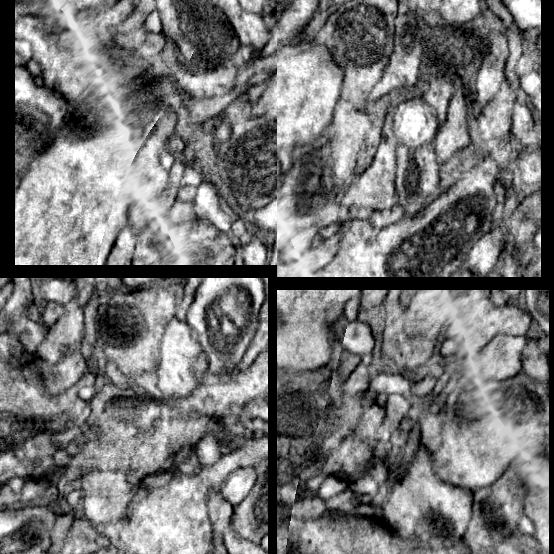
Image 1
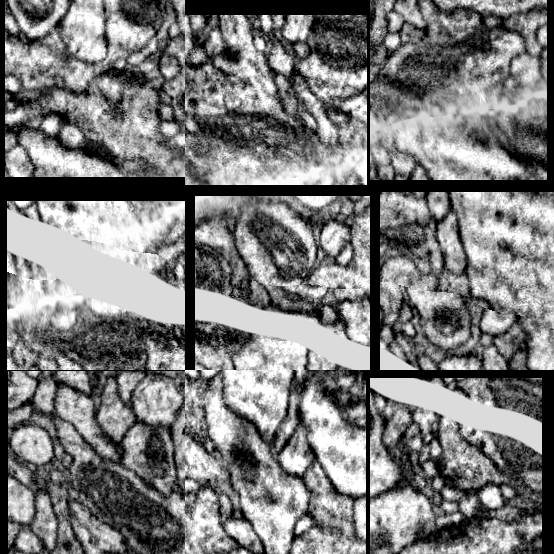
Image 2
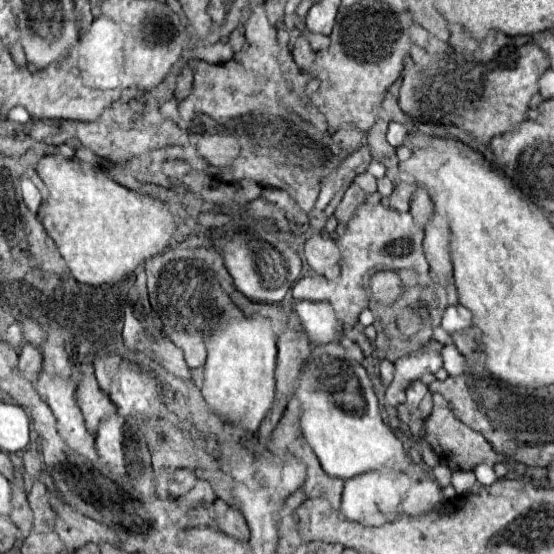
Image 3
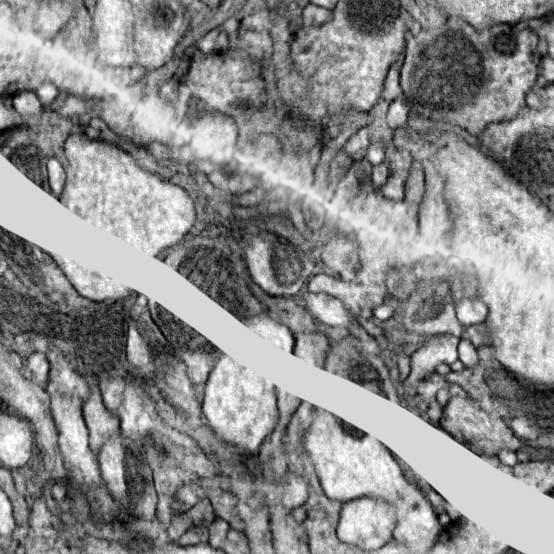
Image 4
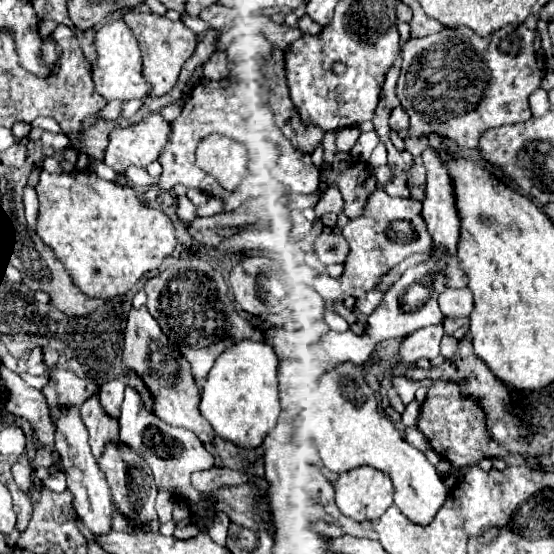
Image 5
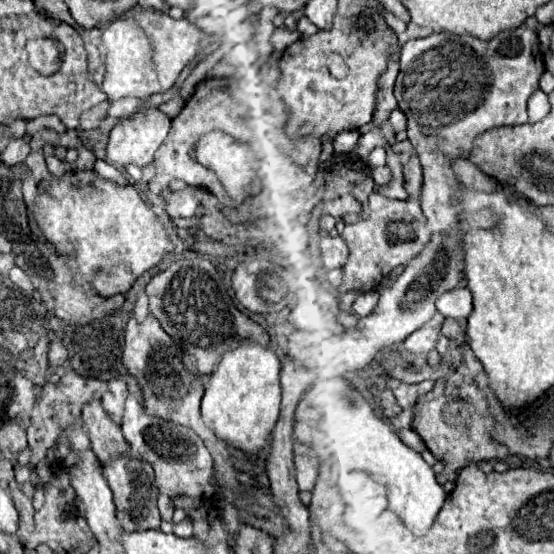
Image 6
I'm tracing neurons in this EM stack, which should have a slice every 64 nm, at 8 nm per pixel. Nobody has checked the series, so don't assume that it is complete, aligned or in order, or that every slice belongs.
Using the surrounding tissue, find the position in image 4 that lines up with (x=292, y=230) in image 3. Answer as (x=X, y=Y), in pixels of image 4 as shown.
(x=306, y=226)

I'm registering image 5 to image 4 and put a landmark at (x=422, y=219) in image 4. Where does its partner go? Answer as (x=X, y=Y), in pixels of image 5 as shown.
(x=426, y=218)

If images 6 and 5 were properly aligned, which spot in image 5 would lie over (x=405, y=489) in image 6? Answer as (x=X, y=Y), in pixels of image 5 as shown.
(x=407, y=487)

